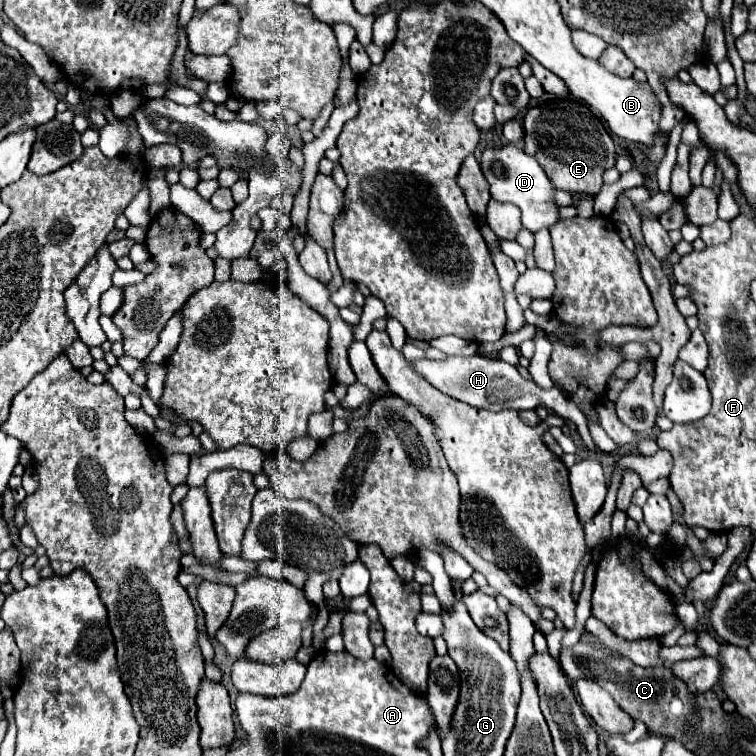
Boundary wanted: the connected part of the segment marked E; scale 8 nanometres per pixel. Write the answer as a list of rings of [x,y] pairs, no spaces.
[[[560,99],[556,103],[530,107],[522,125],[526,141],[524,151],[542,165],[556,189],[592,197],[600,191],[602,173],[616,165],[616,149],[602,121],[588,109],[584,101]]]

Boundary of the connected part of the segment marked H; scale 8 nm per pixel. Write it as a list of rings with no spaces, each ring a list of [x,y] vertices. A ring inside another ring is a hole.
[[[448,355],[444,361],[430,361],[430,359],[422,359],[422,361],[408,361],[412,365],[412,369],[416,373],[420,373],[422,377],[426,377],[426,381],[430,381],[430,385],[434,385],[436,389],[440,389],[442,393],[446,393],[452,399],[464,401],[472,407],[482,407],[482,409],[490,409],[490,411],[502,411],[502,409],[536,409],[540,403],[558,413],[562,419],[568,419],[576,425],[580,437],[584,439],[588,449],[596,449],[590,433],[588,433],[588,423],[584,413],[576,407],[576,403],[558,387],[552,389],[540,389],[534,381],[524,379],[518,369],[510,363],[504,361],[492,361],[484,355],[470,355],[470,357],[456,357],[456,355]]]

